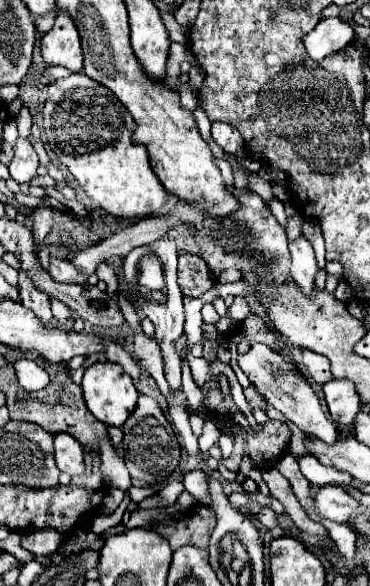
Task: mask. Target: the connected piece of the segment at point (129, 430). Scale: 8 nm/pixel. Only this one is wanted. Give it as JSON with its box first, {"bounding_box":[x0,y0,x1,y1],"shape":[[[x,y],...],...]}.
{"bounding_box":[122,396,180,484],"shape":[[[140,396],[136,410],[130,414],[126,424],[122,426],[124,440],[122,440],[122,458],[124,464],[134,480],[142,480],[144,484],[158,484],[164,482],[180,462],[180,444],[176,440],[176,434],[166,420],[160,404],[150,396]]]}

